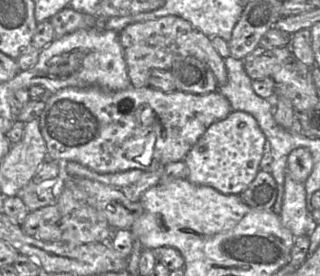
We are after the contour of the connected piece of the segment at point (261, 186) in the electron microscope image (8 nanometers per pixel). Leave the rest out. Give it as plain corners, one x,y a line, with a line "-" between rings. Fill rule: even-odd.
259,170
249,187
239,195
248,206
270,211
277,198
277,184
271,173

